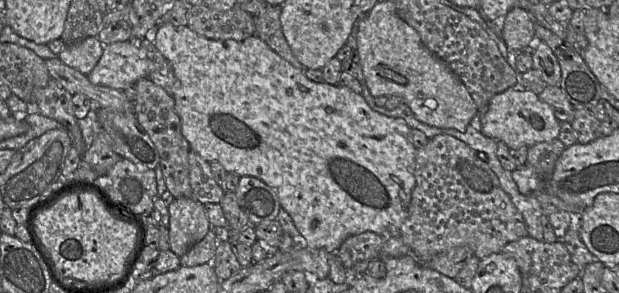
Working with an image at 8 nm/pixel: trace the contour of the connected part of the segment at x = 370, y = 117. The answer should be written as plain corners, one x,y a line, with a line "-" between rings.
163,23
156,26
153,43
173,67
176,81
173,85
172,96
181,122
181,132
189,143
190,149
207,162
220,163
228,173
257,177
272,187
278,196
280,206
291,216
307,247
335,253
343,241
351,235
366,231
375,232
385,238
399,235
399,228
406,217
415,185
414,166
417,150
410,138
410,127
404,119
388,117
374,111
361,94
347,87
325,82
315,83
309,80
303,71
293,67
255,35
241,41
211,40
198,35
188,26

